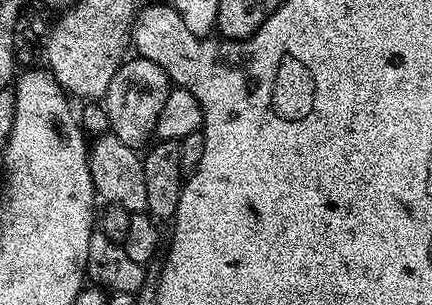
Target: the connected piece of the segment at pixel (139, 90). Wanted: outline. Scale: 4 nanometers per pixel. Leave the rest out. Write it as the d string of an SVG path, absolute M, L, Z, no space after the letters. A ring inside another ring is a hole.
M140 57L126 58L115 77L111 77L111 85L103 100L105 119L109 122L108 130L132 151L140 152L148 148L157 130L159 109L163 109L163 101L167 101L170 90L169 74L155 65L155 61Z

